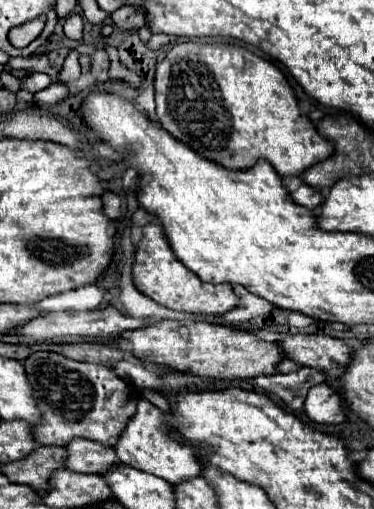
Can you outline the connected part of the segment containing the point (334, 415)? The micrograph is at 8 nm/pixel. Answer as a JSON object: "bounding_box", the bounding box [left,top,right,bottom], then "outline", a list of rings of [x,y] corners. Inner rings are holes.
{"bounding_box":[305,383,345,423],"outline":[[[325,383],[309,389],[305,397],[305,413],[315,423],[341,423],[345,419],[339,393]]]}

